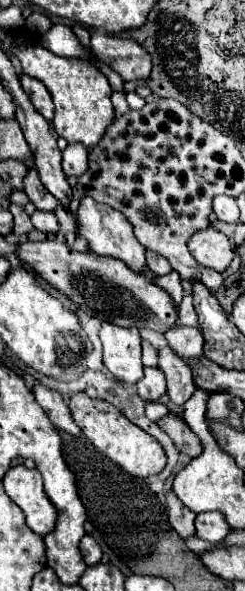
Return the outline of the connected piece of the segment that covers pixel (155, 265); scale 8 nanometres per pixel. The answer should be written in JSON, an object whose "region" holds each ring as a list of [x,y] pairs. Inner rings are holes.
{"region":[[[148,251],[148,253],[146,253],[146,263],[148,263],[148,269],[150,269],[156,277],[166,275],[166,273],[172,271],[168,259],[164,259],[160,253],[154,253],[154,251]]]}

